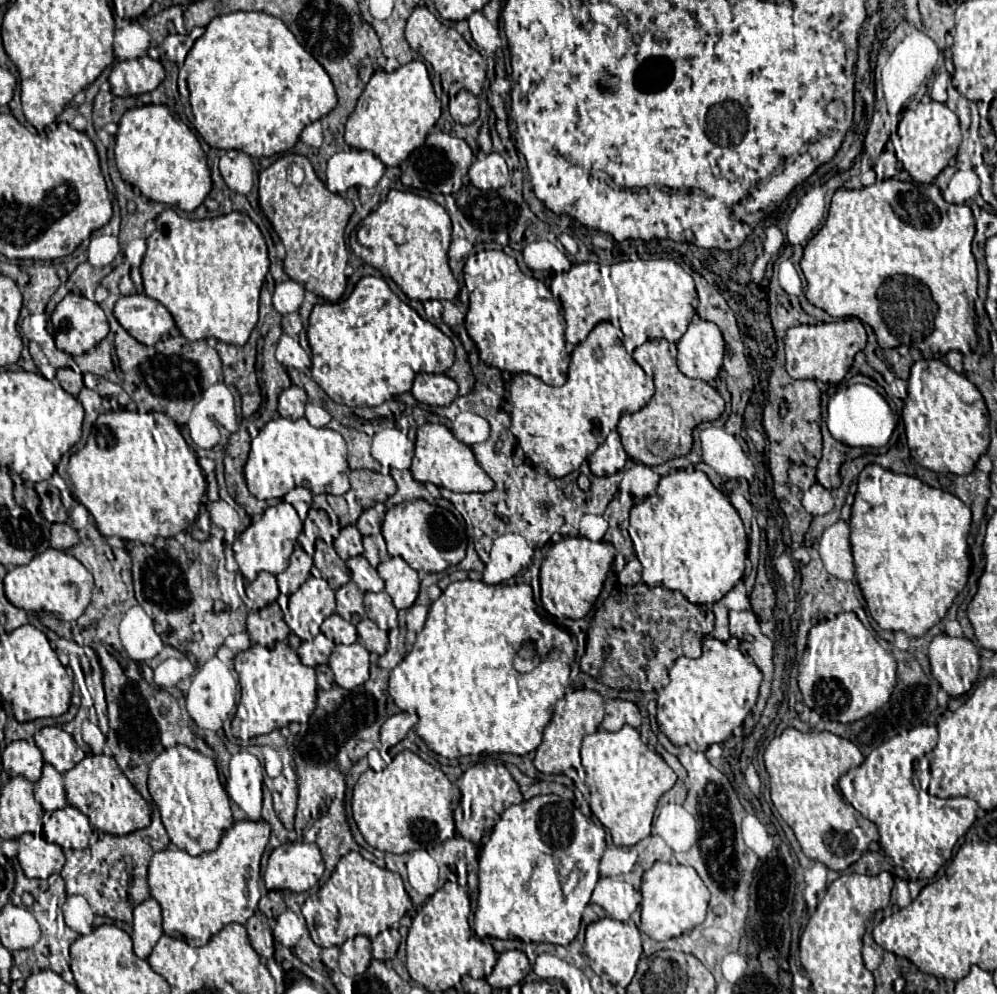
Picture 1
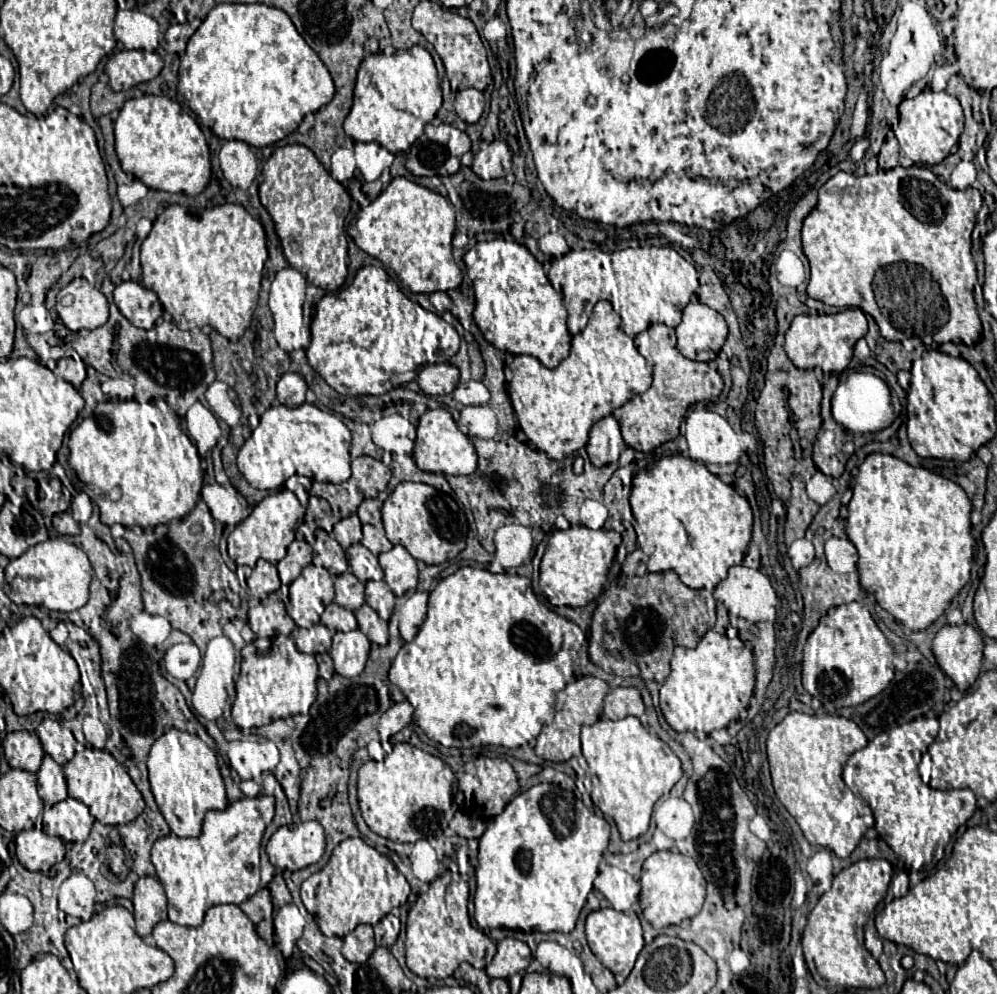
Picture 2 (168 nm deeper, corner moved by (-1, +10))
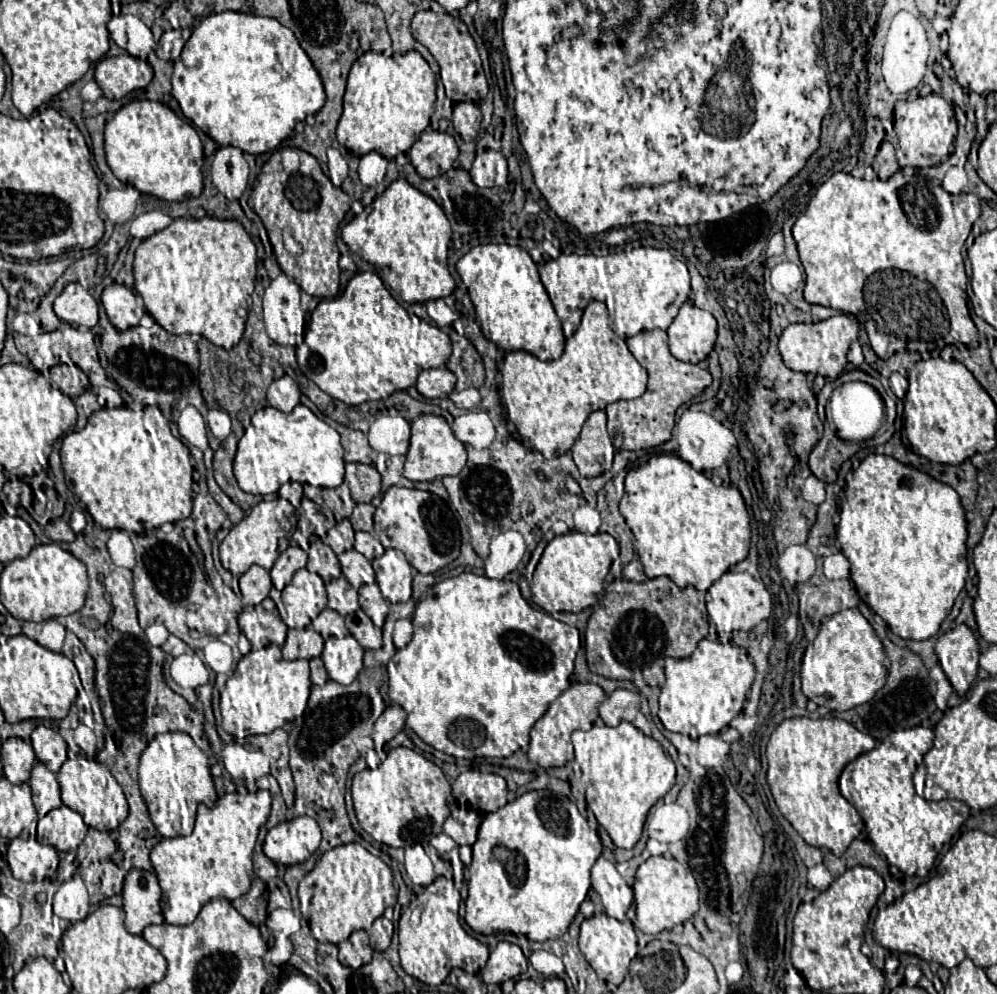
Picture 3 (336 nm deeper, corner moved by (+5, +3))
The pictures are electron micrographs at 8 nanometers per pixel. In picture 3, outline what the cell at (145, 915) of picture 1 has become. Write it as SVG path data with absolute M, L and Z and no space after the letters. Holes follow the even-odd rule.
M129 870L123 882L123 910L125 910L125 928L131 934L141 934L151 924L163 924L161 914L161 888L153 870Z

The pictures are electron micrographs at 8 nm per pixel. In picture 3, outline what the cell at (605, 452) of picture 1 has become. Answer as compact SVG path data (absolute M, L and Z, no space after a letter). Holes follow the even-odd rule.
M603 410L589 414L579 438L575 440L571 454L579 468L579 474L585 478L595 478L611 470L613 462L613 444L605 428L607 416Z

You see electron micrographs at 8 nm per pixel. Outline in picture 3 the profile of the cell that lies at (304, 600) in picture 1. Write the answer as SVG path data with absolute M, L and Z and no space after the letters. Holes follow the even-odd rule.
M301 568L283 588L283 604L287 614L295 618L297 628L305 628L327 606L325 584L319 574Z

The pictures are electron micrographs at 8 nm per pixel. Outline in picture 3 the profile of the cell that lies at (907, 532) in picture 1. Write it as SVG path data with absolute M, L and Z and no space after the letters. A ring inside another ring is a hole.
M869 454L847 482L836 544L851 562L851 580L861 600L887 622L891 632L905 640L927 640L937 634L965 586L967 527L965 509L951 486L891 456Z

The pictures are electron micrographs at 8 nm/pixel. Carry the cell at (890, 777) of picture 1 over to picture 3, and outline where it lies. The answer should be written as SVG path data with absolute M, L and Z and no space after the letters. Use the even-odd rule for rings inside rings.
M915 726L893 732L871 752L861 754L845 766L839 778L839 790L851 802L865 822L875 852L905 874L925 878L935 864L941 848L969 818L969 806L961 800L929 802L915 794L913 772L933 746L933 729Z

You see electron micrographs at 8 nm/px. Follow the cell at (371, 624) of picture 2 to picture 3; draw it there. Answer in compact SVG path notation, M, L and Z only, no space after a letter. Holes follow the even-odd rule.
M361 608L345 616L345 624L363 648L381 648L381 628L375 626Z

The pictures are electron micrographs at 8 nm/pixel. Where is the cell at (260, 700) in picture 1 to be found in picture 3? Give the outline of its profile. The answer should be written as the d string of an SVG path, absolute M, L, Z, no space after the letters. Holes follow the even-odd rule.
M265 646L243 656L221 692L223 730L243 740L251 734L265 734L303 716L311 690L310 667L307 660L287 662L279 646Z

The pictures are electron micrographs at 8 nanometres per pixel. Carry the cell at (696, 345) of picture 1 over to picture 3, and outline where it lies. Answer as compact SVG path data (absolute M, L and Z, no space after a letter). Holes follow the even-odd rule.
M687 300L667 328L667 334L671 354L677 360L697 364L713 350L717 340L717 320L711 312L697 308L691 300Z

